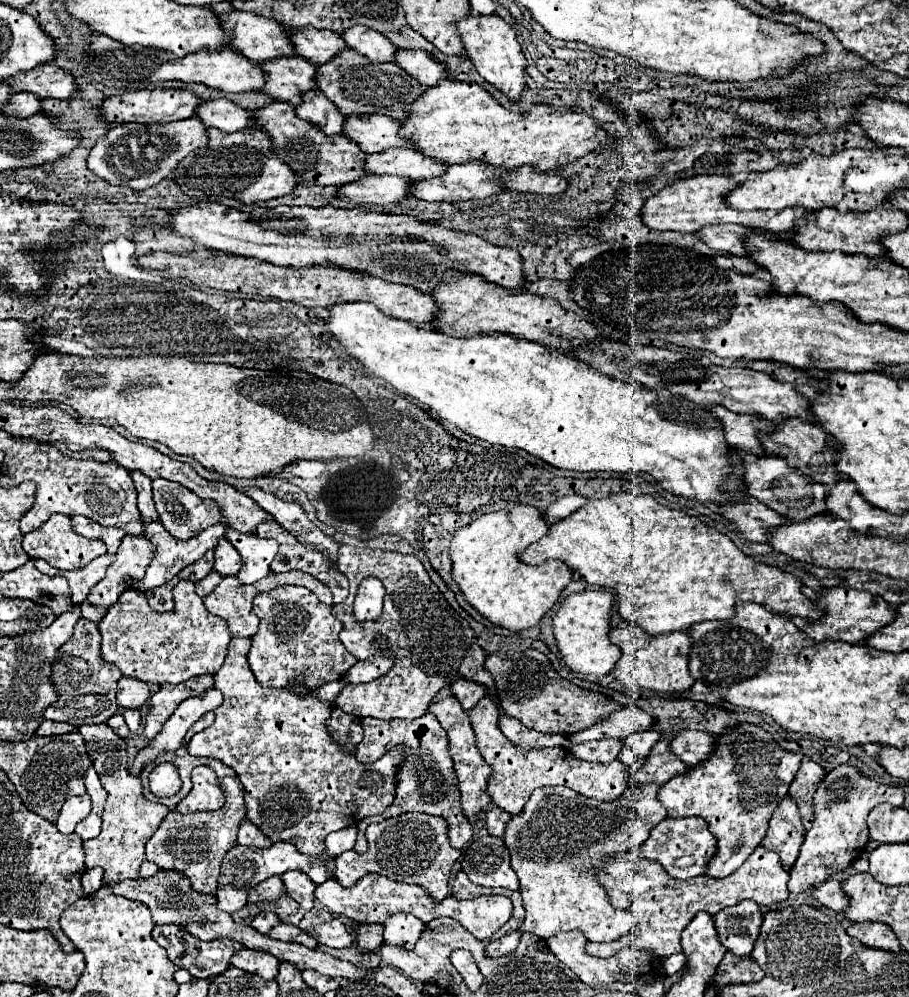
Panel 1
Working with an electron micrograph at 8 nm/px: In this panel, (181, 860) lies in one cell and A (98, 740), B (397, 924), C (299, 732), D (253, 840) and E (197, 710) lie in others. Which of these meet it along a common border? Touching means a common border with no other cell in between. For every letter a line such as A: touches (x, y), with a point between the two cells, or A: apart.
A: touches (152, 801)
B: apart
C: touches (227, 766)
D: touches (238, 830)
E: touches (157, 755)

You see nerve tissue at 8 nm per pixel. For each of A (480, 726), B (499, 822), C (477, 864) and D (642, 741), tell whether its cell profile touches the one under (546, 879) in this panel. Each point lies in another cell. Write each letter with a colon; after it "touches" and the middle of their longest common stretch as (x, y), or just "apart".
A: touches (575, 792)
B: touches (505, 826)
C: touches (510, 862)
D: touches (648, 756)

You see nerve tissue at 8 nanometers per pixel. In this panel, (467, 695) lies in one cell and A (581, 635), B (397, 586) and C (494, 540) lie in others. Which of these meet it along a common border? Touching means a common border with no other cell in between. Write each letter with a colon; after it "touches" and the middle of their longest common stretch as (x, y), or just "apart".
A: apart
B: touches (474, 681)
C: apart

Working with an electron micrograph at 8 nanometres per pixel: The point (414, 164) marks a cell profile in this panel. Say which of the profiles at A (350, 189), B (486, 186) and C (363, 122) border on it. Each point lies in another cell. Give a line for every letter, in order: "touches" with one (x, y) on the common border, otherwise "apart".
A: touches (390, 175)
B: touches (432, 176)
C: touches (390, 148)

